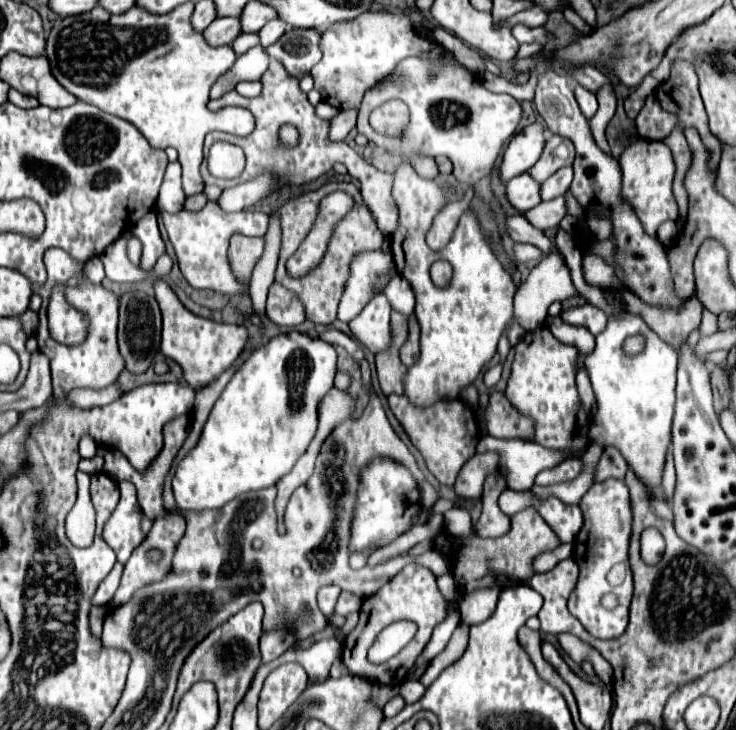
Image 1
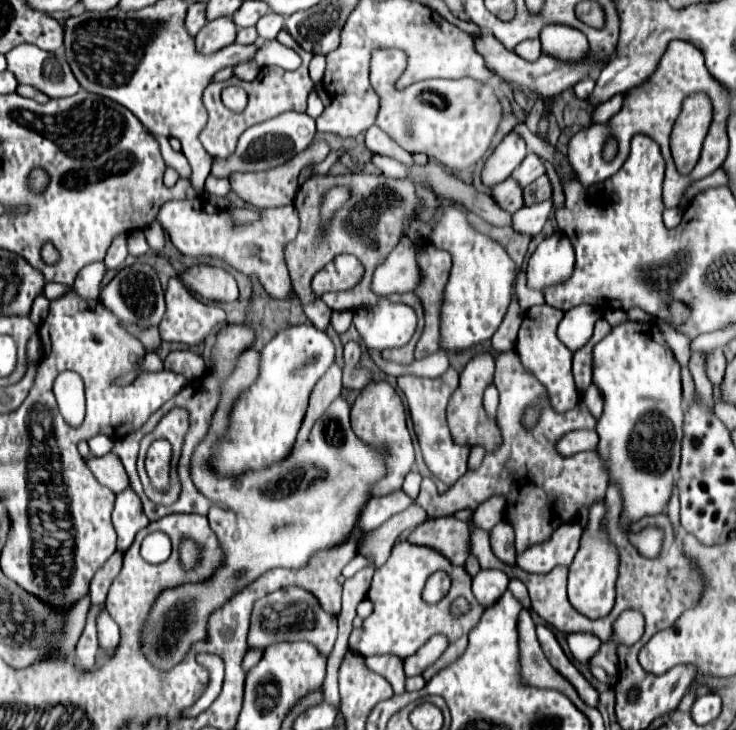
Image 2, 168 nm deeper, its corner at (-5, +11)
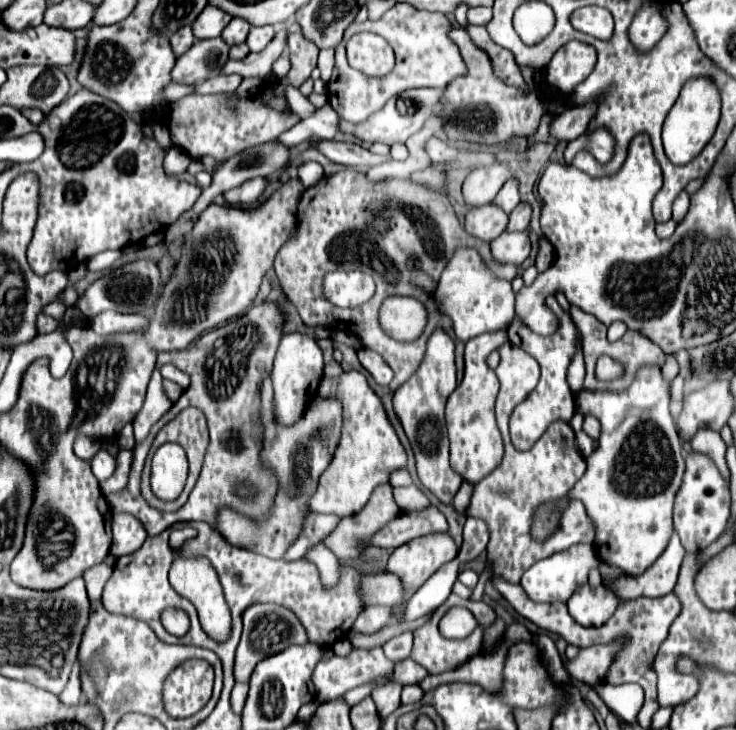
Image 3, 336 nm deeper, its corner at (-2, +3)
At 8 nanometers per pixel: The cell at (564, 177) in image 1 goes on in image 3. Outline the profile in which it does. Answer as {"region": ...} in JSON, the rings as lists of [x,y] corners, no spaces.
{"region":[[[522,201],[522,203],[510,213],[508,231],[522,231],[522,229],[528,229],[530,217],[532,217],[532,207],[530,207],[530,203],[524,203],[524,201]]]}

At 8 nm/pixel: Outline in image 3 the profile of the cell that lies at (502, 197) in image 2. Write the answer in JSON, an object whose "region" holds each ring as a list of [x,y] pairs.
{"region":[[[490,203],[484,207],[474,207],[466,215],[466,231],[478,239],[492,241],[506,229],[508,213],[504,209],[498,209],[498,205]]]}

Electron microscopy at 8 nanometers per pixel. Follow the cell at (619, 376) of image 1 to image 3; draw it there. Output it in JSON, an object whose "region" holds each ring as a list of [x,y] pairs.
{"region":[[[646,365],[638,369],[634,381],[626,391],[580,391],[576,395],[576,407],[578,413],[594,415],[602,425],[598,445],[592,455],[586,457],[588,469],[584,477],[574,485],[576,499],[584,503],[588,515],[596,525],[596,553],[602,561],[618,565],[626,573],[644,573],[666,549],[666,543],[674,531],[672,505],[684,473],[682,441],[678,437],[678,427],[670,415],[670,381],[664,379],[658,365]]]}

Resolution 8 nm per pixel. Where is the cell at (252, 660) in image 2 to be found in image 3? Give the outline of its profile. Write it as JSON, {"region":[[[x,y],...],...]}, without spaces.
{"region":[[[236,683],[232,689],[232,709],[234,713],[242,713],[244,701],[246,701],[246,693],[248,693],[248,683]]]}

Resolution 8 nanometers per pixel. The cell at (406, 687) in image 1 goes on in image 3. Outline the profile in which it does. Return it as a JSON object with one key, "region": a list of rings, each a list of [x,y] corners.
{"region":[[[406,685],[402,689],[402,703],[418,703],[422,699],[424,691],[422,691],[420,685]]]}

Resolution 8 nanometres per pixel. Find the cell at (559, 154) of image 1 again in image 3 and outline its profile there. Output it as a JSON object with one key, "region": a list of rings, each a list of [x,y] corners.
{"region":[[[510,177],[510,179],[504,183],[504,187],[498,191],[494,203],[496,203],[498,207],[502,207],[506,213],[510,213],[510,211],[520,203],[520,189],[518,189],[518,187],[520,187],[518,179],[516,179],[516,177]]]}

